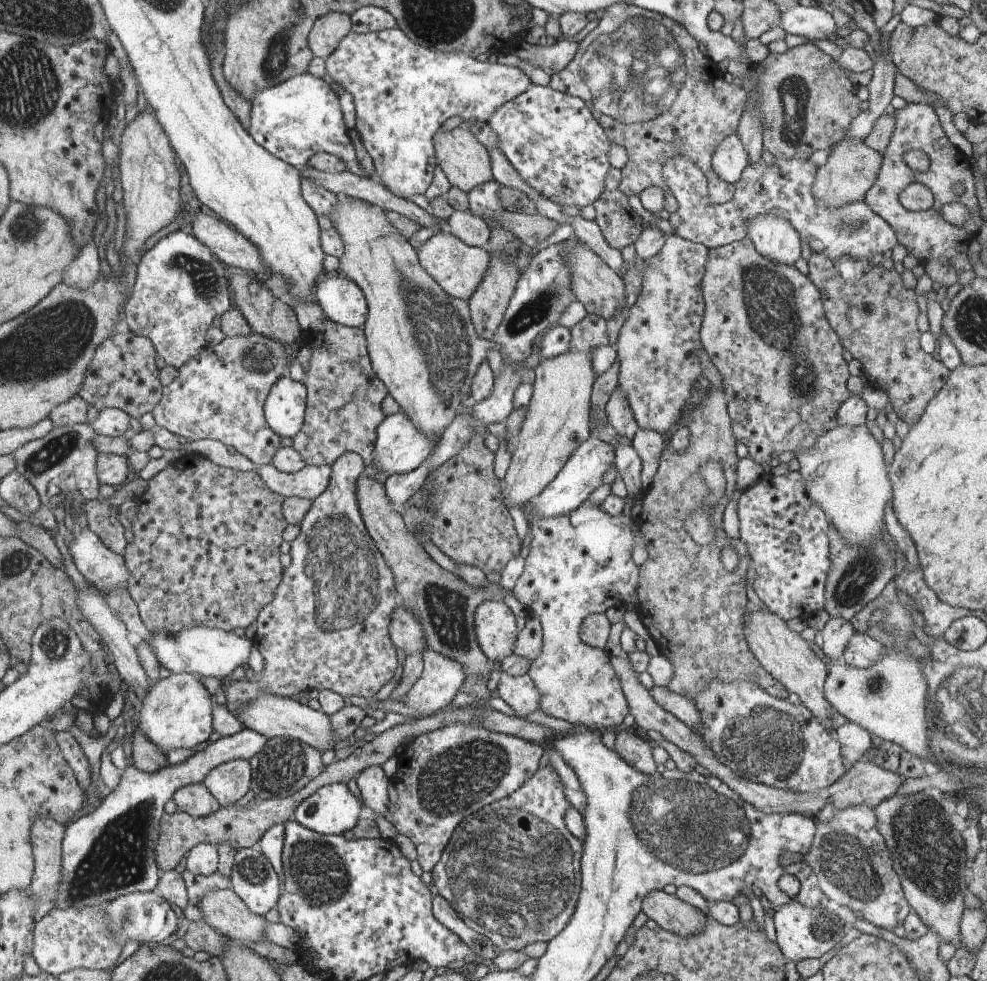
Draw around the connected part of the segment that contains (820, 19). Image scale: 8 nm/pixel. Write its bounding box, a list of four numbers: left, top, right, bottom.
[781,5,836,42]

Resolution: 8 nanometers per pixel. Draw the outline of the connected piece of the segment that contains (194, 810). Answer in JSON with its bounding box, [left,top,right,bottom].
[174,782,221,817]

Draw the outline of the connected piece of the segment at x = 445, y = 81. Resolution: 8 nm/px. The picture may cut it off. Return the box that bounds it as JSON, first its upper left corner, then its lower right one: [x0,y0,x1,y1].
[326,26,532,199]

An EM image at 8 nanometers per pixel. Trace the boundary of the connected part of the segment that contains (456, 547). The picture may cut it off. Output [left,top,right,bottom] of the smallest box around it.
[424,419,521,574]

